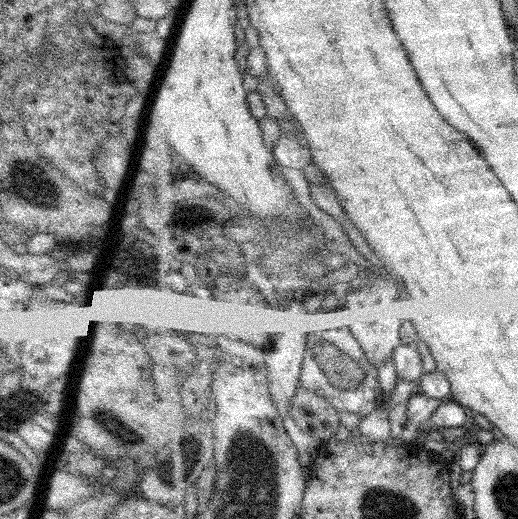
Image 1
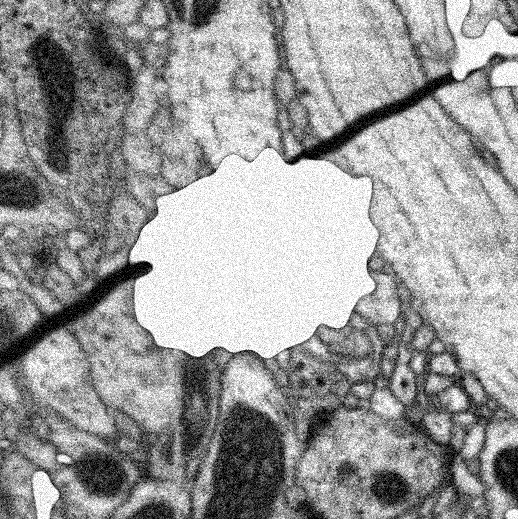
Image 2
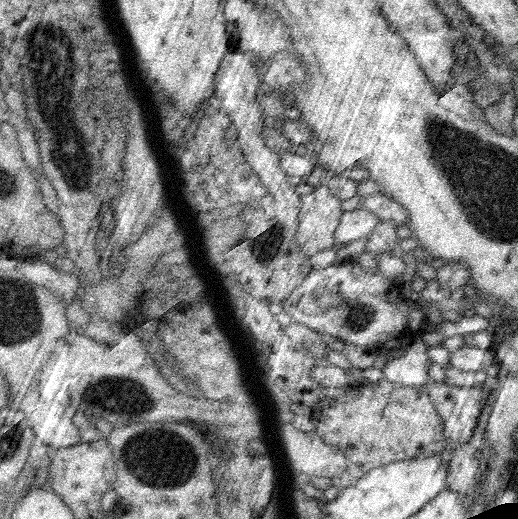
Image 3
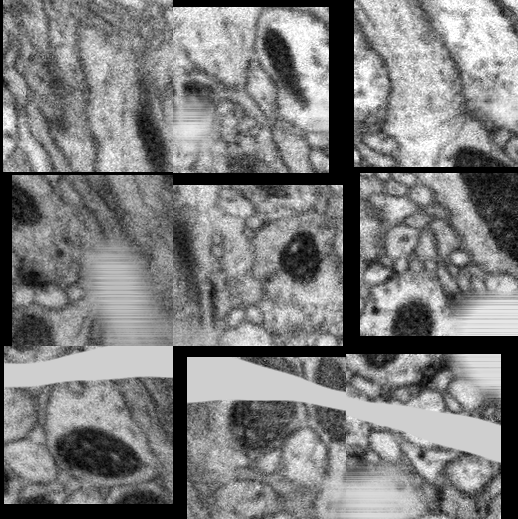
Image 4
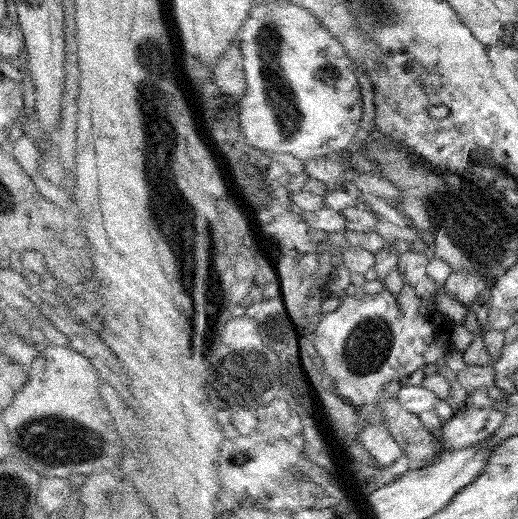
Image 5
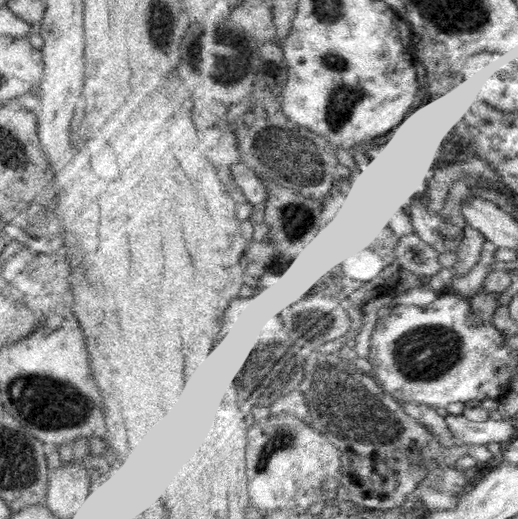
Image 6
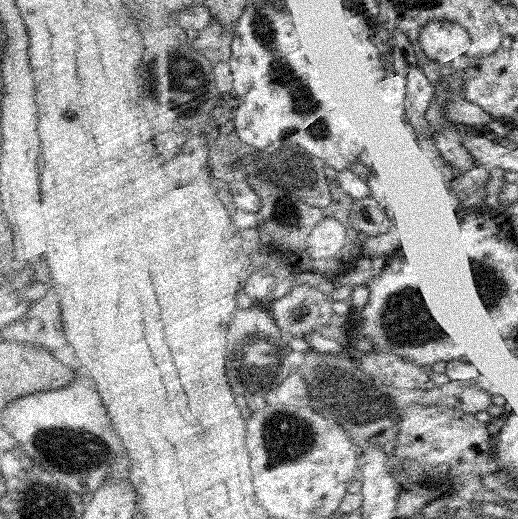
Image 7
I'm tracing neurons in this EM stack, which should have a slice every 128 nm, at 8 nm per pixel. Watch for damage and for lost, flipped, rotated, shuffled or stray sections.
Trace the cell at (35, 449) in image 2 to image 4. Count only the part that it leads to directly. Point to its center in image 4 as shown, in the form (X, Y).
(33, 463)

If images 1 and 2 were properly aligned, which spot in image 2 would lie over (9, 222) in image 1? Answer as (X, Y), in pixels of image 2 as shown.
(3, 223)

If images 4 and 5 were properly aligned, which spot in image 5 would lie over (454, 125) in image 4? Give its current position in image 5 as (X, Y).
(415, 155)

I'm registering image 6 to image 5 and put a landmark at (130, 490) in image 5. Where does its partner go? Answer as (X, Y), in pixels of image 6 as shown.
(122, 454)

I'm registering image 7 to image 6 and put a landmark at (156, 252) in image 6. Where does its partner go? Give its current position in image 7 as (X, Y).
(155, 283)

